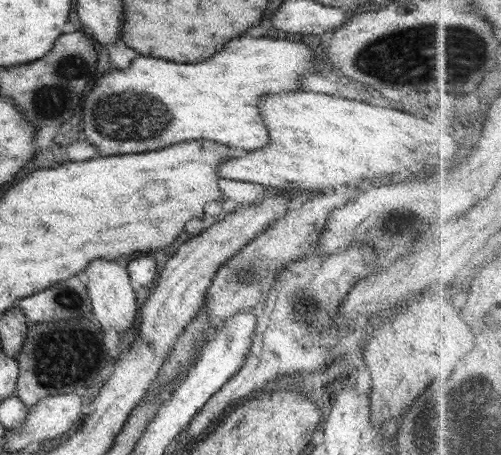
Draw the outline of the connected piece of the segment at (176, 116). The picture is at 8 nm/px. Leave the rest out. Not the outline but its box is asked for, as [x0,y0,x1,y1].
[81,37,323,156]

